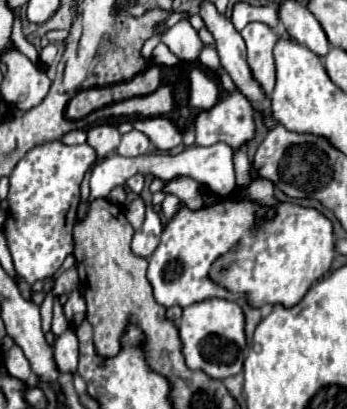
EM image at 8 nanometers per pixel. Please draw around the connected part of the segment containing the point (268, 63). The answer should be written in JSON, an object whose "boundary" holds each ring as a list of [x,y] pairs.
{"boundary":[[[251,22],[241,30],[243,40],[247,42],[247,62],[253,70],[255,80],[261,84],[263,92],[269,96],[275,86],[275,62],[273,46],[279,36],[275,30],[263,22]]]}

